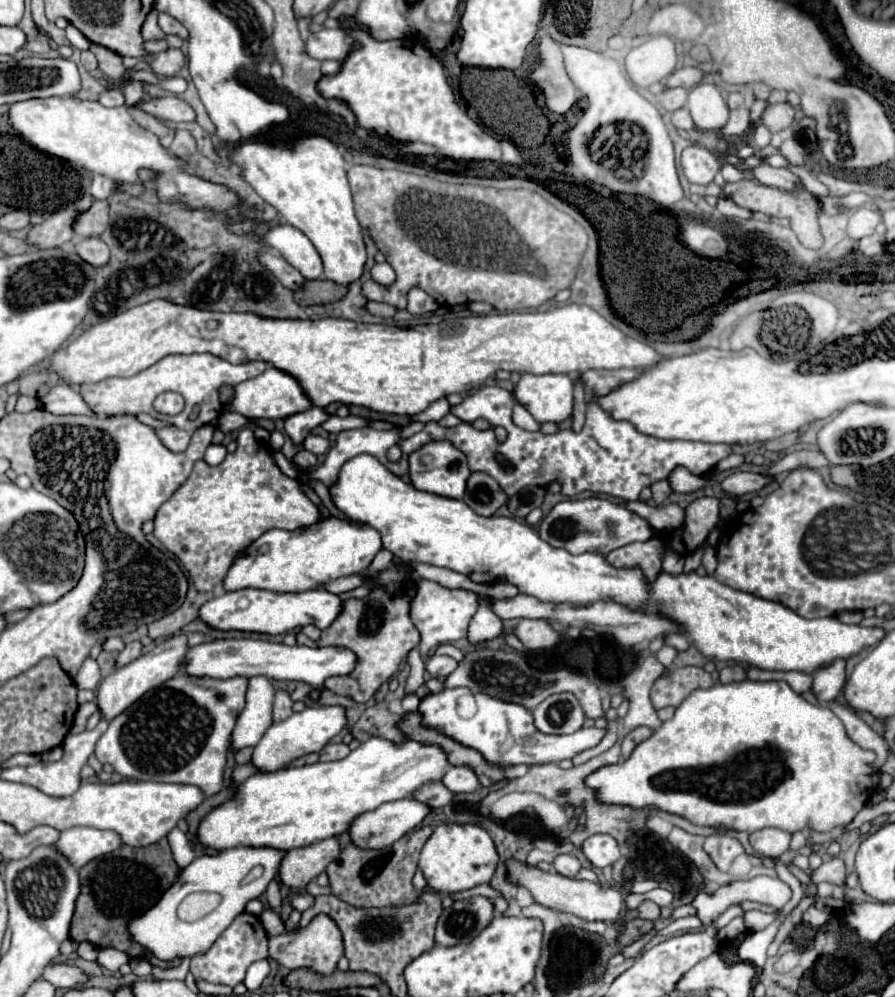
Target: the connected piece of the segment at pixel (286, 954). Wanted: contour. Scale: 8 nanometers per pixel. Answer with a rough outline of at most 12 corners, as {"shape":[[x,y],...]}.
{"shape":[[336,922],[270,938],[270,958],[288,970],[336,970],[344,954]]}

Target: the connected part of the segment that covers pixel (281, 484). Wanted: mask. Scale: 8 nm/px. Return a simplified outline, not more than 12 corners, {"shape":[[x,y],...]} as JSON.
{"shape":[[250,428],[190,478],[154,536],[210,592],[272,528],[320,514]]}

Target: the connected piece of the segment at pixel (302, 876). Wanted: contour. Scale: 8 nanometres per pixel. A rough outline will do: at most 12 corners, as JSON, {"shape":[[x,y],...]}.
{"shape":[[338,838],[288,850],[280,880],[300,892],[340,854]]}

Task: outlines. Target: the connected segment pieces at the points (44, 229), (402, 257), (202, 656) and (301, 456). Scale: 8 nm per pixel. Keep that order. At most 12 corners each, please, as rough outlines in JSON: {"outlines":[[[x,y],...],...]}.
{"outlines":[[[86,194],[72,208],[50,214],[32,226],[34,248],[58,248],[74,238],[72,220],[88,210],[94,198]],[[348,170],[406,308],[538,308],[586,230],[532,190]],[[214,640],[190,676],[268,676],[322,686],[358,664],[348,648]],[[302,448],[296,462],[302,470],[316,466],[316,456]]]}

